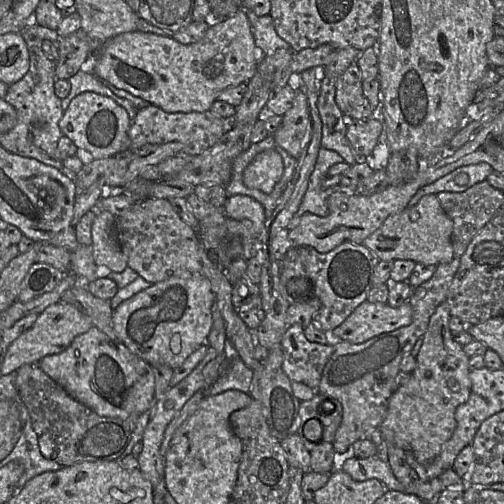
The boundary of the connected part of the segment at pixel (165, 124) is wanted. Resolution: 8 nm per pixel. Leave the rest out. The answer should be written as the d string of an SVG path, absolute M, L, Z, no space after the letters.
M151 104L145 108L139 109L136 117L132 120L129 128L130 148L137 150L146 144L163 144L168 142L180 142L184 145L183 153L192 156L198 156L209 148L213 147L228 131L236 124L232 123L234 118L222 118L210 110L206 112L189 113L167 113L161 108Z

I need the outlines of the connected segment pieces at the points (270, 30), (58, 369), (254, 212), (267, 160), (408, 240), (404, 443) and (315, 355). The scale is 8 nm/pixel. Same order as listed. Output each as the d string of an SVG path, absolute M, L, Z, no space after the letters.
M244 10L254 35L257 53L261 61L265 55L273 54L277 49L290 48L289 44L284 41L276 32L271 15L257 16L251 10Z
M95 326L75 337L63 352L43 357L40 365L71 397L102 417L126 419L132 414L142 414L156 400L152 366Z
M247 195L230 196L224 210L228 218L235 220L250 220L258 235L261 246L268 244L268 231L265 228L266 216L263 205Z
M276 149L259 153L243 173L244 184L253 189L270 193L280 181L284 171L281 155Z
M427 194L411 207L389 215L364 242L379 260L413 260L424 265L449 263L454 257L451 234L453 222L441 206L436 194Z
M446 301L436 307L422 336L423 343L415 358L416 368L411 372L409 380L400 385L390 397L387 415L379 428L384 442L394 444L404 451L412 451L417 462L421 464L432 462L441 453L455 430L456 408L468 400L471 391L469 357L463 351L463 346L452 338L449 329L450 316Z
M301 325L288 326L281 342L282 367L291 382L301 382L317 393L323 369L334 351L333 341L326 345L310 342Z

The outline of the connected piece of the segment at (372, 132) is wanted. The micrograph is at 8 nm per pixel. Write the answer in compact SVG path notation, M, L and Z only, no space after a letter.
M374 117L348 120L347 139L353 149L361 156L368 156L377 144L384 123Z

